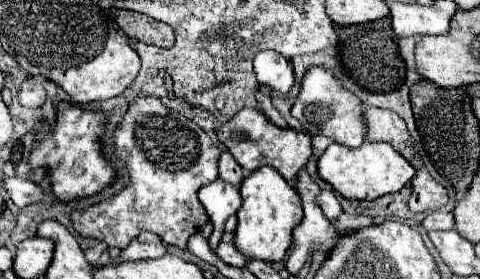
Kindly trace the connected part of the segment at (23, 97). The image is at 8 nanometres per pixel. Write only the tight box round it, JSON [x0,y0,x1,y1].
[18,78,46,108]

